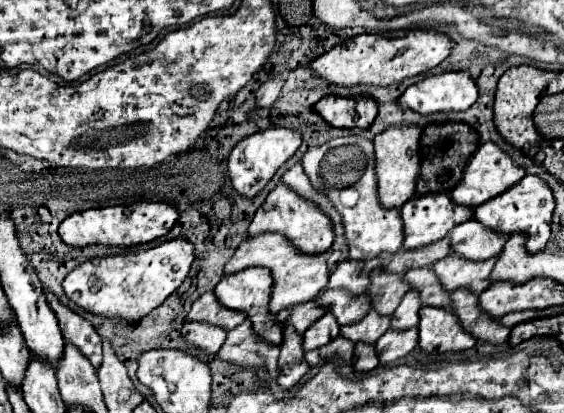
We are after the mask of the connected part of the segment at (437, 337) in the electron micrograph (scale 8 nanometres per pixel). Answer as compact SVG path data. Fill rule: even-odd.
M424 306L420 310L420 348L424 352L454 352L454 350L468 350L476 344L476 338L470 338L462 326L458 326L458 318L450 314L450 310L438 310L434 306Z

